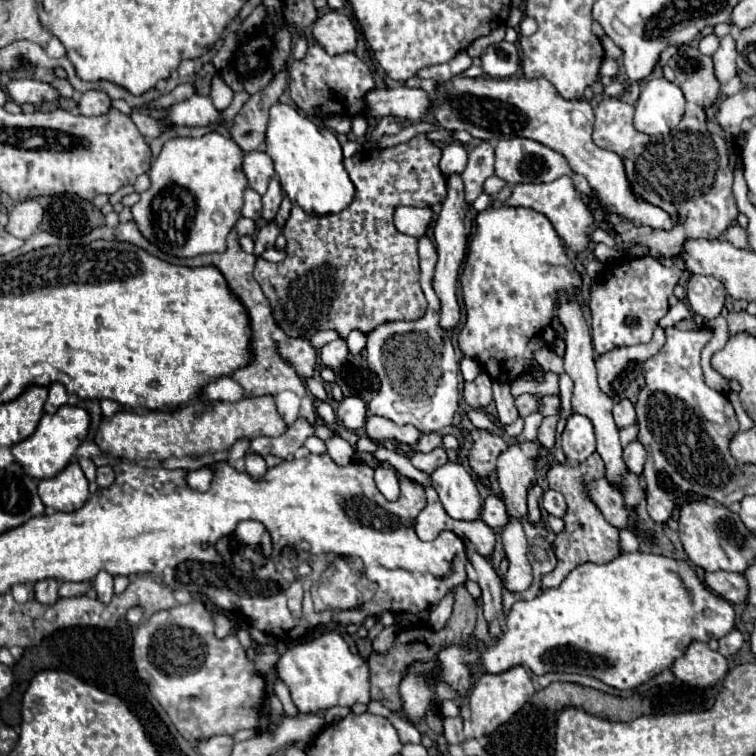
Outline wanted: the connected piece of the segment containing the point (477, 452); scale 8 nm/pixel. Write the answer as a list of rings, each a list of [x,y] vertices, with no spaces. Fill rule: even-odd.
[[[475,431],[473,433],[473,449],[469,453],[469,465],[471,469],[481,475],[487,477],[497,463],[497,457],[507,449],[509,445],[501,439],[495,437],[487,431]]]

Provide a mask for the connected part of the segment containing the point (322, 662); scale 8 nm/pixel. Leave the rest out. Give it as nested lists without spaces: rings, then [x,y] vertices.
[[[323,633],[321,637],[287,649],[277,661],[277,675],[289,687],[291,699],[301,713],[317,713],[335,705],[367,703],[367,663],[359,655],[351,655],[339,633]]]

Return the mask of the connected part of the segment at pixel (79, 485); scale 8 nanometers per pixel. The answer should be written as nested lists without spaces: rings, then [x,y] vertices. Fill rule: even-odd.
[[[69,463],[53,479],[39,481],[39,497],[45,507],[53,507],[55,511],[77,511],[89,497],[87,485],[79,463]]]

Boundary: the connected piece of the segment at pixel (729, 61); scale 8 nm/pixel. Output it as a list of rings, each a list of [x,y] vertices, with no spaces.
[[[731,35],[723,37],[721,39],[721,45],[719,49],[715,51],[713,55],[713,63],[715,63],[715,75],[717,79],[725,85],[737,71],[735,67],[735,57],[737,57],[737,51],[735,51],[735,41]]]

